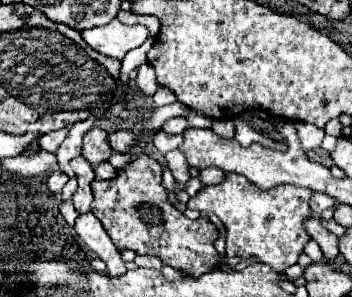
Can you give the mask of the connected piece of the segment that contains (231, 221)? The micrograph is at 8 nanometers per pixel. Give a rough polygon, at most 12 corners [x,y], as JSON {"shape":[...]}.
{"shape":[[225,173],[189,209],[215,213],[225,255],[283,273],[309,241],[313,191]]}

